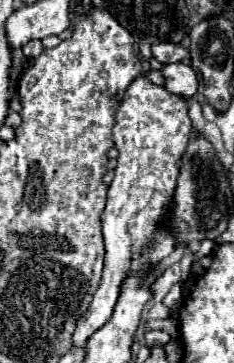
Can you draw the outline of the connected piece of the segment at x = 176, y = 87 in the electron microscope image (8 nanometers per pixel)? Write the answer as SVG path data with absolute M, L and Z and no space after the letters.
M183 62L177 64L165 64L161 74L165 76L165 88L171 94L183 96L183 98L193 98L199 88L199 78L197 72Z

